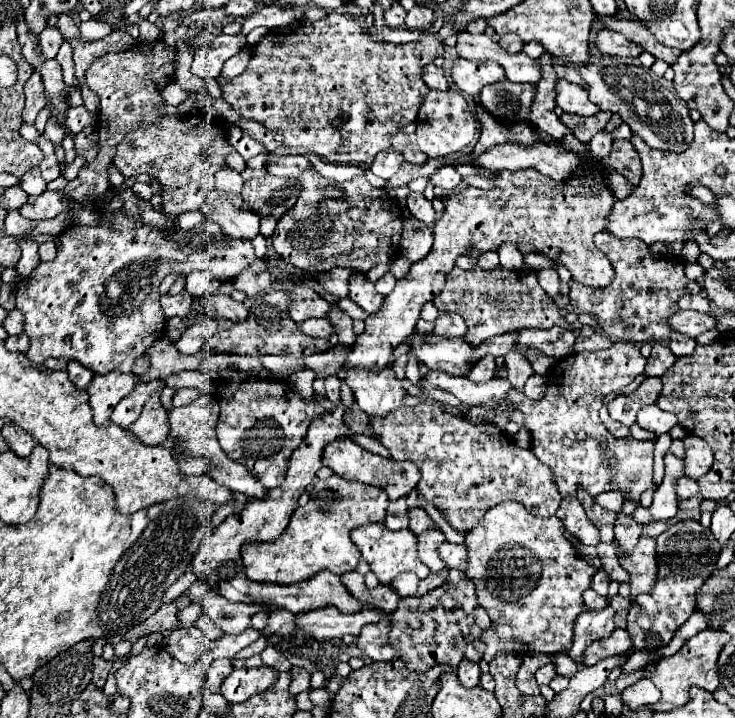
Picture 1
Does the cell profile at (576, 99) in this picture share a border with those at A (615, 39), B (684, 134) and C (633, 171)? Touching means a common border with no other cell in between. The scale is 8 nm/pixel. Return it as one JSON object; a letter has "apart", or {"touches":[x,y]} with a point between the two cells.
{"A":"apart","B":{"touches":[592,100]},"C":"apart"}

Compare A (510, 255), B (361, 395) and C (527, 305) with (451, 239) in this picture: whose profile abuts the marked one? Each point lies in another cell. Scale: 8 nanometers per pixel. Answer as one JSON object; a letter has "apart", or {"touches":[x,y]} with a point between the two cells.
{"A":{"touches":[513,245]},"B":{"touches":[368,369]},"C":{"touches":[444,283]}}

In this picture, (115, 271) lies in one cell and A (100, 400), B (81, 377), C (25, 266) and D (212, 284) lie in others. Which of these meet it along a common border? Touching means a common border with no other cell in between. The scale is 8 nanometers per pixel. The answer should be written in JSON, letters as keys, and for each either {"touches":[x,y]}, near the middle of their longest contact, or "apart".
{"A":{"touches":[112,370]},"B":{"touches":[83,365]},"C":{"touches":[32,271]},"D":{"touches":[210,272]}}

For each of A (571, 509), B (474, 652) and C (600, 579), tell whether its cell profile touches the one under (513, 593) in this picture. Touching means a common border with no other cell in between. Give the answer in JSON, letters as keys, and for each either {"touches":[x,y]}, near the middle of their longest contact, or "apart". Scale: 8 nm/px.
{"A":{"touches":[561,521]},"B":{"touches":[485,647]},"C":{"touches":[592,578]}}

